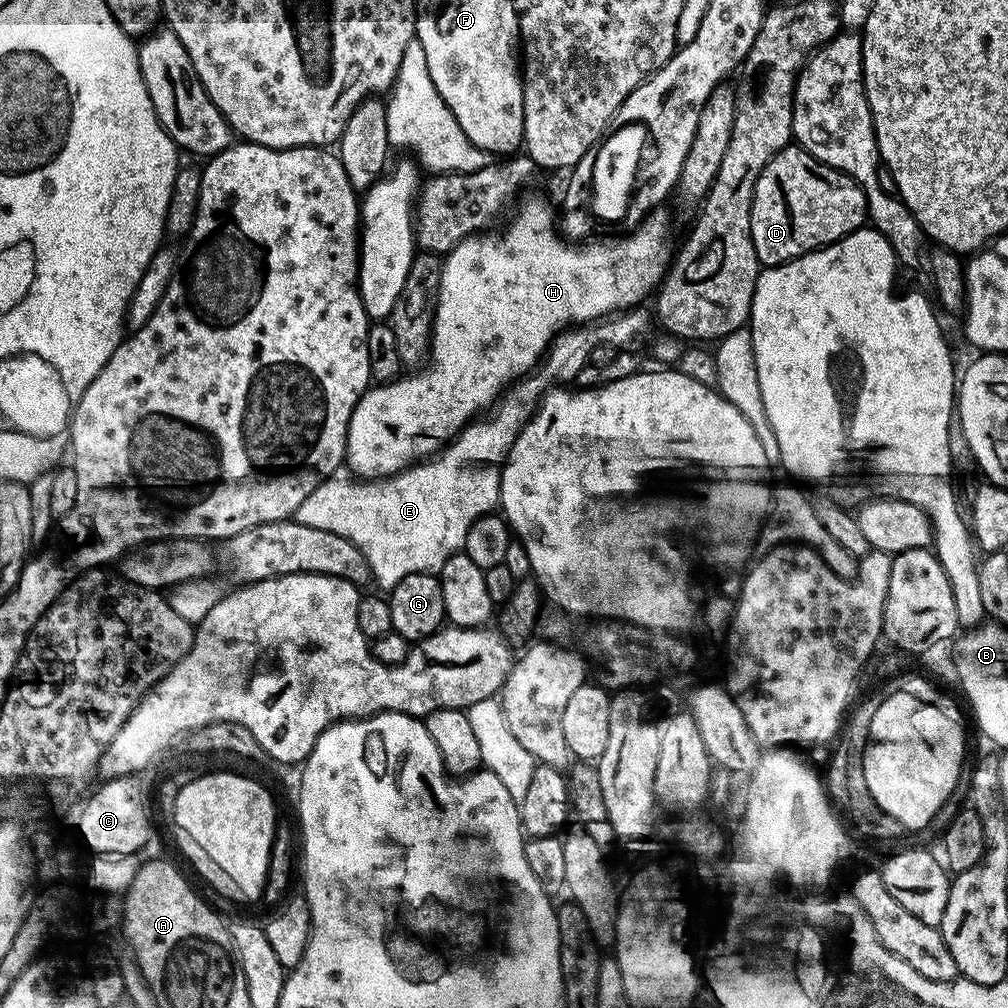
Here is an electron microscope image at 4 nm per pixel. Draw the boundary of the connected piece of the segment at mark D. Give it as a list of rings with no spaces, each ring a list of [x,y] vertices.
[[[802,147],[784,148],[764,167],[754,186],[750,234],[756,257],[764,266],[784,264],[787,260],[796,260],[807,252],[815,252],[825,244],[834,244],[843,236],[865,227],[867,210],[868,201],[864,199],[864,191],[845,172],[839,172],[837,168],[831,168],[829,164],[815,160]]]

